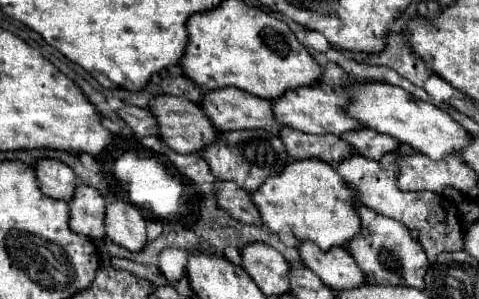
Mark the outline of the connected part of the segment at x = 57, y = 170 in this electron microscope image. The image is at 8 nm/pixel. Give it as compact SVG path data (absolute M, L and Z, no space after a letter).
M38 160L36 176L40 180L40 188L44 190L44 194L54 200L68 202L68 198L74 196L78 186L78 176L60 160Z

